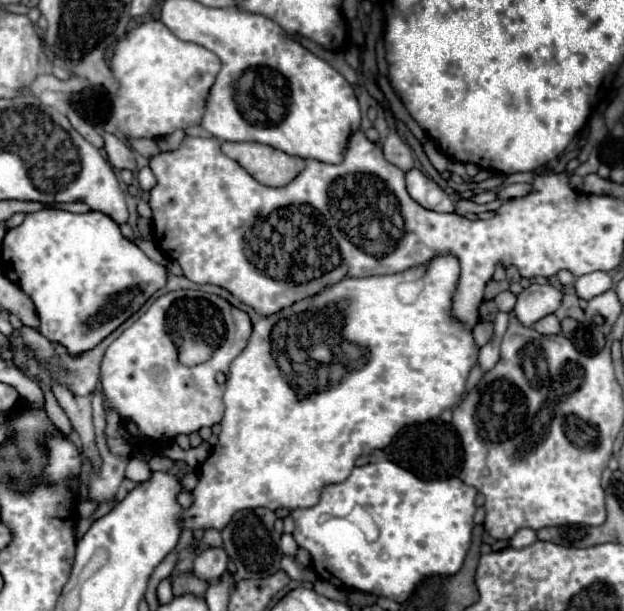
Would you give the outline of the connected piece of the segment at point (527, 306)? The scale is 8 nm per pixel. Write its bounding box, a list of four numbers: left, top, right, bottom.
[515,283,563,327]

